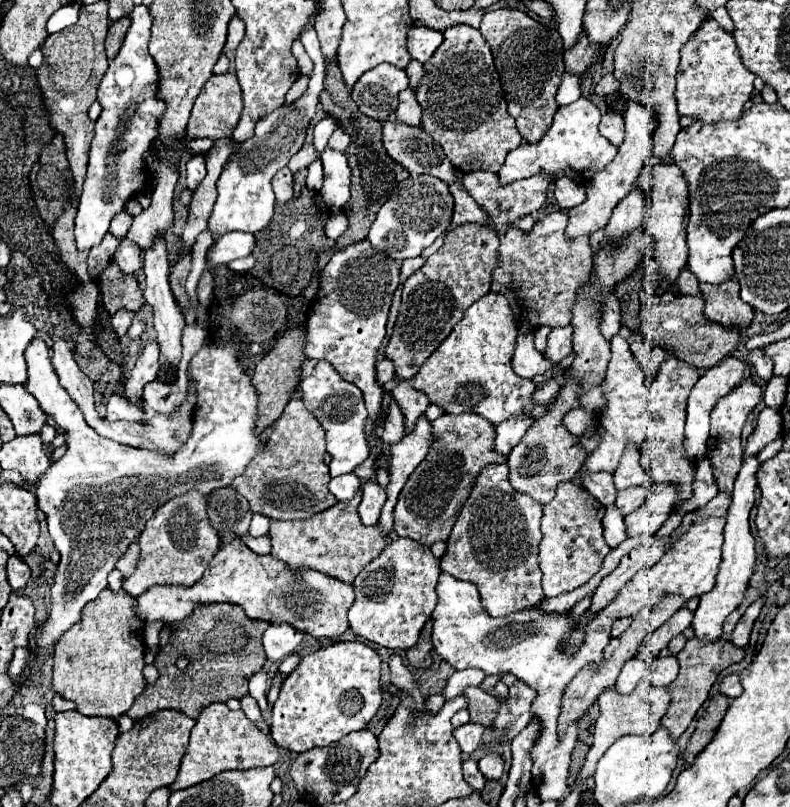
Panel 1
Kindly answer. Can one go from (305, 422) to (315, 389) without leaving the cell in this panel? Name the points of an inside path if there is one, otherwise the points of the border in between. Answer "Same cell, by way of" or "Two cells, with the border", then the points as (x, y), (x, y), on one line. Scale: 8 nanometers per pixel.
Two cells, with the border (301, 398), (305, 407), (317, 418), (317, 421), (321, 422), (322, 428), (325, 430), (326, 450), (328, 450), (328, 453)

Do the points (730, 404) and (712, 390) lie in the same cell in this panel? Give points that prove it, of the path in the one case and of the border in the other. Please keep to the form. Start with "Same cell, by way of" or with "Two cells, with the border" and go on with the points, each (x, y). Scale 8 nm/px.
Two cells, with the border (706, 456), (706, 444), (710, 439), (710, 414), (712, 410), (715, 408), (717, 401), (728, 395), (746, 377)

